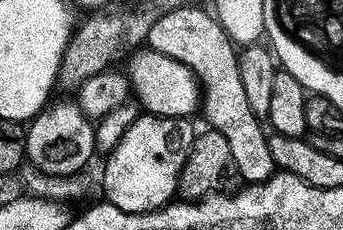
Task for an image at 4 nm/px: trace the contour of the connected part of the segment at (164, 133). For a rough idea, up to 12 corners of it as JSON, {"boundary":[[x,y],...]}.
{"boundary":[[141,113],[107,155],[103,197],[127,214],[173,201],[188,118]]}

